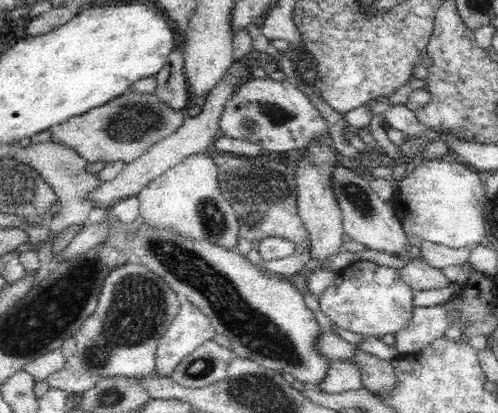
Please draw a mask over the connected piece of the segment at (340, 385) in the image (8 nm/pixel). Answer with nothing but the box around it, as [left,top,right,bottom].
[313,361,361,394]

